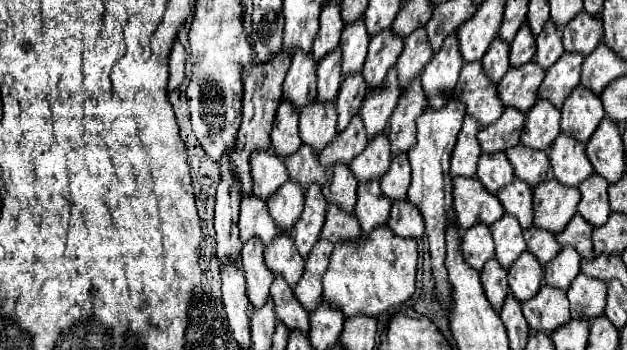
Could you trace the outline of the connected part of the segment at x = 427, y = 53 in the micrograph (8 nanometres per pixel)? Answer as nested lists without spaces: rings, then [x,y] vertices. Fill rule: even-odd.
[[[418,27],[404,39],[404,51],[400,53],[400,59],[396,63],[400,87],[406,87],[408,81],[418,77],[424,69],[424,65],[432,59],[432,47],[428,47],[428,37],[424,35],[424,27]]]

